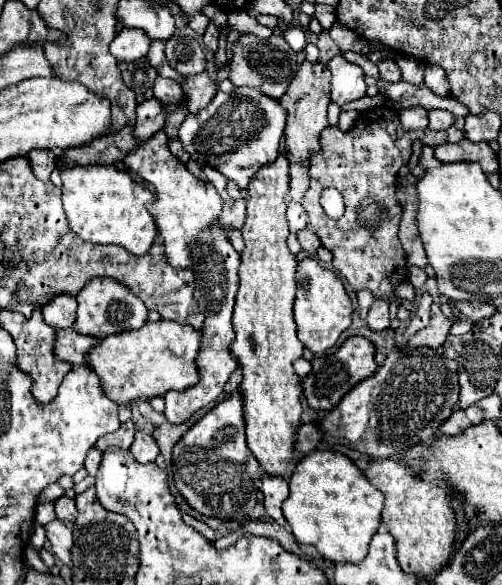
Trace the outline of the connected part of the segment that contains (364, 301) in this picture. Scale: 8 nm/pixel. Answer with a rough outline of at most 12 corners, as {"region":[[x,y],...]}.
{"region":[[367,289],[357,293],[359,315],[365,319],[375,295]]}

